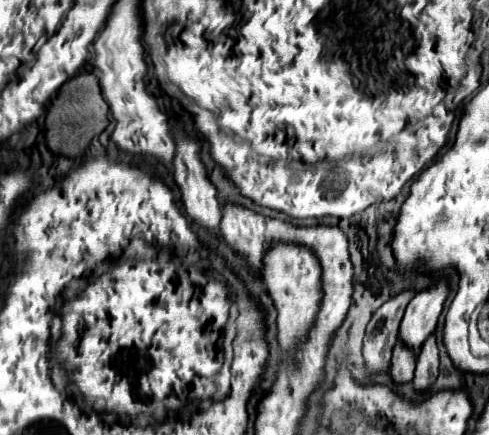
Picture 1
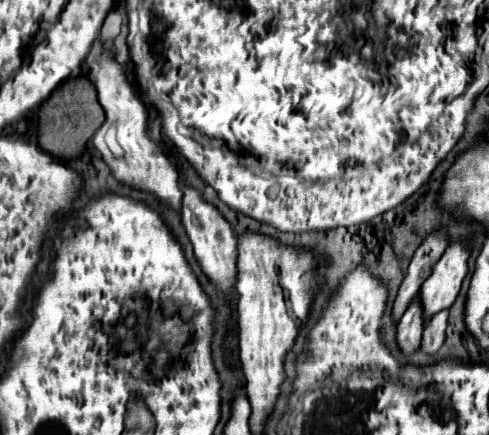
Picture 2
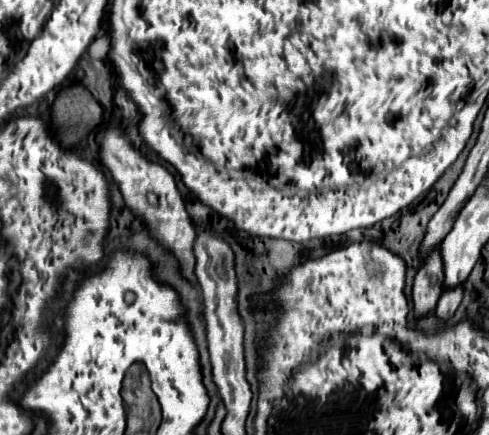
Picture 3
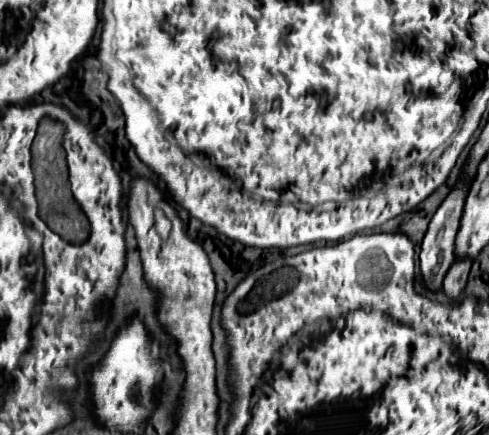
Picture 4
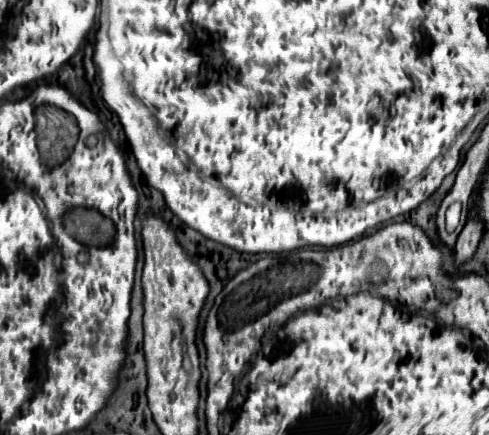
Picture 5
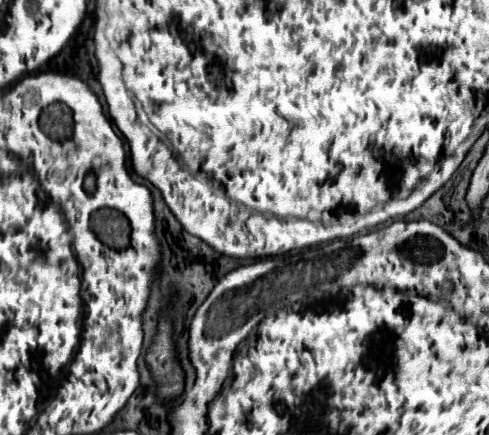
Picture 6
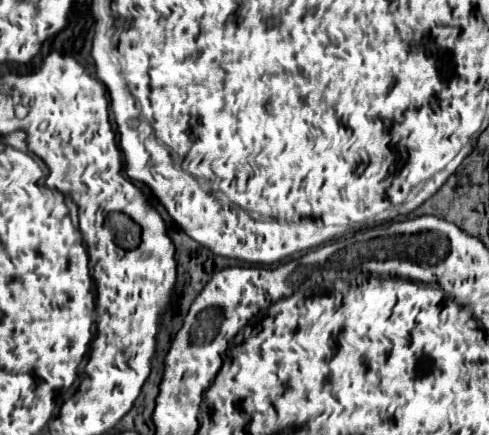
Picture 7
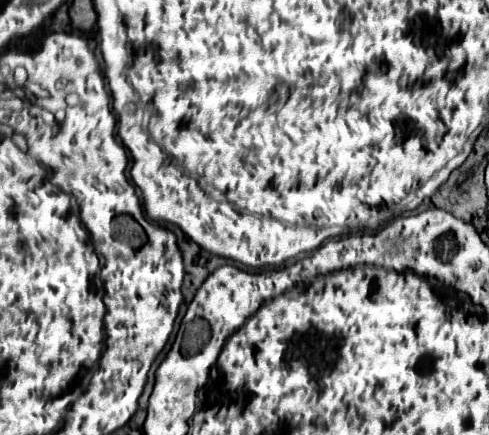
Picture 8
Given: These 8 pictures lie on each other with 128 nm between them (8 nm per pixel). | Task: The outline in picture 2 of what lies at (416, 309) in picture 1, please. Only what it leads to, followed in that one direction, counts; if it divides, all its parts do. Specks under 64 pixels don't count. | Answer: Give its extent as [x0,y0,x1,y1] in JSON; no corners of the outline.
[418,244,468,320]

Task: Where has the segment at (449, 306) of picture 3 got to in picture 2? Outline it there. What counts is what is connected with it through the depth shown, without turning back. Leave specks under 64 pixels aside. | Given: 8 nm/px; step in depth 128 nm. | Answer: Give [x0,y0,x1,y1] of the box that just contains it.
[420,310,448,354]

